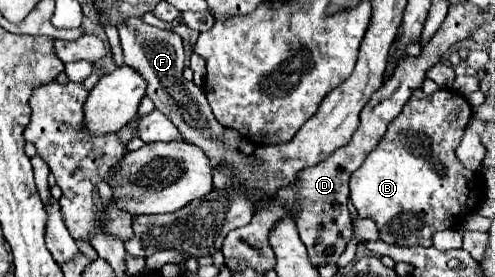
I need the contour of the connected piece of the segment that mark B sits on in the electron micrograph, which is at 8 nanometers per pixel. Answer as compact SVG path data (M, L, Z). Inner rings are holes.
M417 89L405 109L391 121L379 145L351 175L351 201L361 217L373 219L377 223L385 243L429 247L433 233L457 227L469 213L477 209L477 175L465 169L455 157L455 149L471 117L473 109L463 95L449 89L439 89L427 95Z

